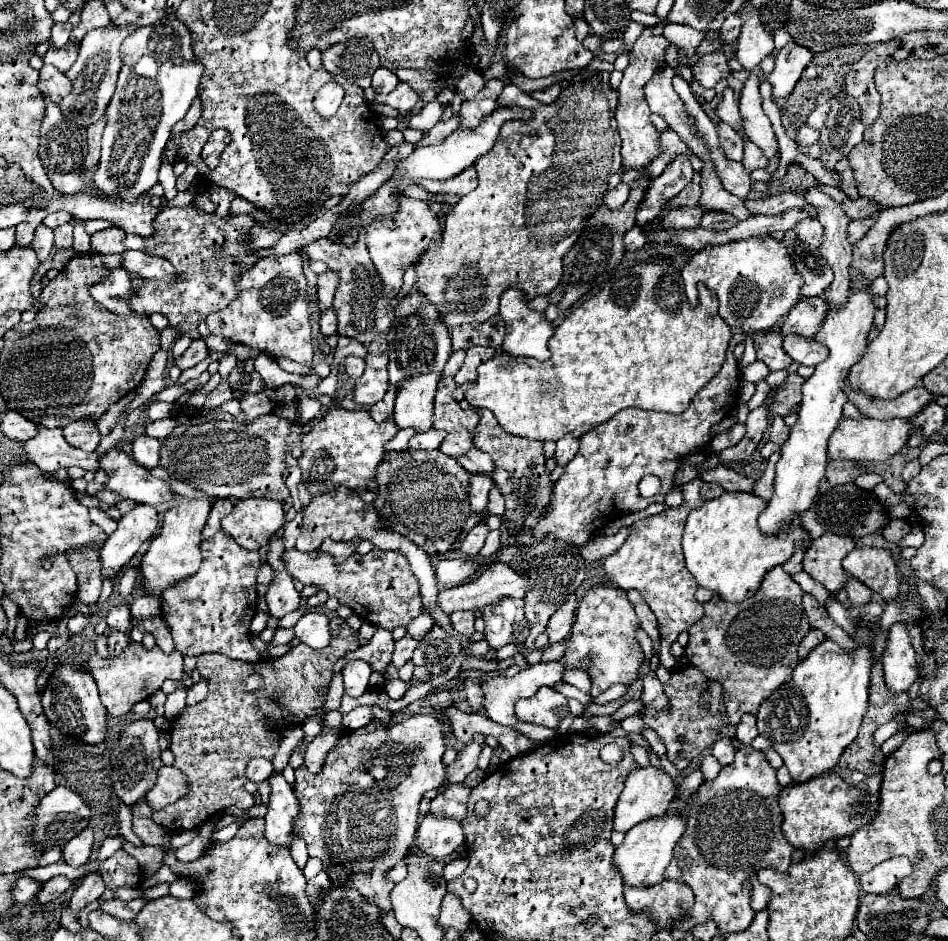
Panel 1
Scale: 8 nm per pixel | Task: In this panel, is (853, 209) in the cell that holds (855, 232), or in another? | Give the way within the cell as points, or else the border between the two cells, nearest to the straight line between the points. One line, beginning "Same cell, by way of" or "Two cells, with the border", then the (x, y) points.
Two cells, with the border (852, 220), (864, 219), (866, 216), (878, 212)

